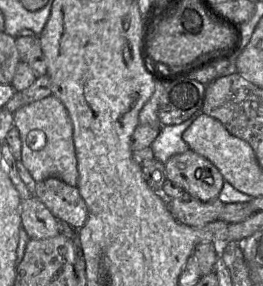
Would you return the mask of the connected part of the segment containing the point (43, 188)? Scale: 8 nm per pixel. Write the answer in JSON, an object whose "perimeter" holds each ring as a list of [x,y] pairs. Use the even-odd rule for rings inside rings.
{"perimeter":[[[47,178],[35,186],[37,197],[56,217],[75,229],[81,229],[88,220],[87,205],[76,187],[59,178]]]}

